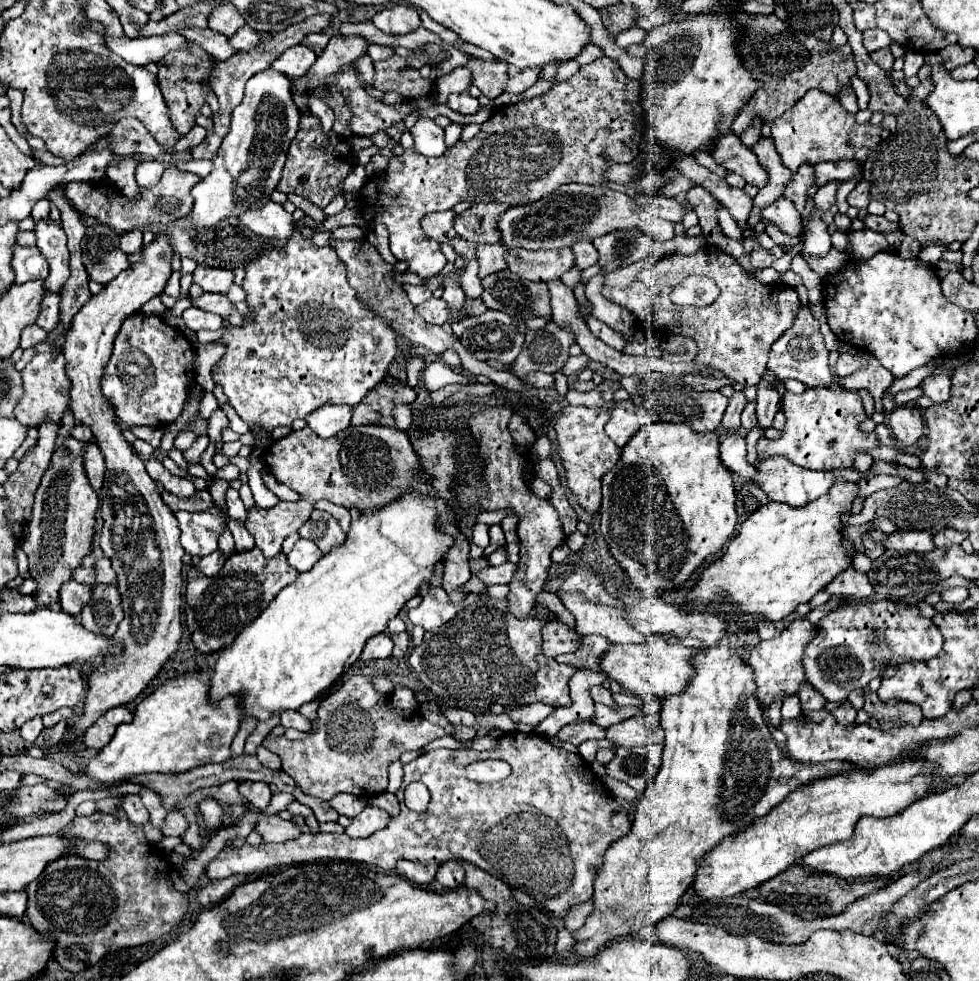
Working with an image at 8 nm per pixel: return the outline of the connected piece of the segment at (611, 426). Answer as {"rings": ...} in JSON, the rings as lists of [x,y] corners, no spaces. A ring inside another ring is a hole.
{"rings":[[[623,401],[613,405],[605,431],[615,441],[615,445],[625,447],[641,427],[657,421],[655,413],[657,411],[647,411],[647,407],[635,407],[633,401]]]}

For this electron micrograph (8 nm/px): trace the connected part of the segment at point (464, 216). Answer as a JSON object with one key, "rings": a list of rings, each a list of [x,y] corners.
{"rings":[[[497,202],[479,203],[455,217],[455,231],[461,239],[469,239],[477,244],[501,243],[501,233],[497,227],[499,215],[509,208]]]}

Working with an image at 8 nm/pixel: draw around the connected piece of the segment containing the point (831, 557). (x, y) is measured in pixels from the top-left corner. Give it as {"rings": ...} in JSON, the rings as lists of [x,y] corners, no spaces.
{"rings":[[[837,477],[827,495],[821,495],[805,507],[775,501],[759,505],[759,509],[743,521],[727,553],[703,571],[697,587],[687,593],[693,605],[683,605],[683,609],[705,609],[729,597],[731,603],[739,605],[747,615],[765,617],[769,621],[785,619],[799,603],[809,603],[815,593],[825,589],[837,573],[851,567],[851,553],[843,547],[845,525],[841,515],[851,515],[857,495],[857,483]]]}

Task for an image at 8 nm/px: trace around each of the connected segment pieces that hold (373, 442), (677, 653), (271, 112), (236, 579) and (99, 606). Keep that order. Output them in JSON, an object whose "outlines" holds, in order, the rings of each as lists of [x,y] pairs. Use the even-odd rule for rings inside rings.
{"outlines":[[[[351,425],[331,439],[321,439],[309,427],[291,431],[287,437],[265,449],[263,461],[279,483],[291,487],[303,499],[311,499],[313,503],[327,499],[335,505],[347,509],[355,507],[359,511],[393,503],[403,491],[409,491],[409,483],[419,475],[419,459],[411,449],[407,433],[379,425]]],[[[653,637],[645,643],[639,645],[631,645],[631,643],[611,643],[611,647],[601,655],[599,661],[599,669],[603,673],[607,673],[609,679],[617,681],[623,689],[635,693],[635,695],[643,695],[643,697],[663,697],[663,695],[675,695],[679,691],[683,691],[683,687],[687,687],[689,679],[691,679],[691,657],[697,655],[699,649],[693,647],[685,647],[681,643],[667,643],[659,637]],[[611,651],[613,651],[613,659],[617,659],[615,663],[611,661]]],[[[271,67],[265,69],[265,71],[255,73],[247,81],[245,97],[231,113],[231,129],[229,129],[227,137],[223,139],[217,155],[213,157],[213,171],[203,181],[199,181],[191,191],[191,195],[195,197],[191,217],[193,217],[193,225],[197,229],[211,227],[217,221],[221,221],[225,217],[231,217],[231,215],[239,217],[243,211],[263,207],[263,203],[269,201],[269,195],[275,191],[275,187],[281,179],[281,169],[283,169],[285,159],[287,159],[289,143],[291,143],[291,139],[295,137],[295,133],[299,129],[299,109],[291,99],[289,87],[291,87],[289,77],[275,71],[275,69],[271,69]]],[[[255,547],[251,551],[231,555],[219,575],[207,577],[195,567],[187,571],[185,587],[185,623],[191,633],[191,641],[199,653],[217,653],[229,647],[237,639],[243,627],[253,623],[259,613],[275,599],[275,595],[295,581],[297,571],[287,563],[285,553],[267,559]]],[[[95,585],[91,603],[81,611],[81,623],[87,631],[113,637],[119,621],[123,619],[121,597],[115,585]]]]}

